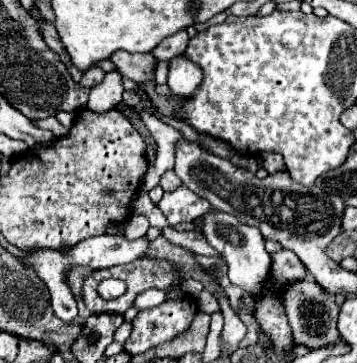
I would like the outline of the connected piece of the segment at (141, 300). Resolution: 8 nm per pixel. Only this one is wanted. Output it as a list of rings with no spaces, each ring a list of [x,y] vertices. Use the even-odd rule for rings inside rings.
[[[173,286],[167,291],[155,288],[148,289],[137,296],[133,306],[141,310],[156,307],[165,301],[168,293],[177,289],[180,289],[180,286]]]

